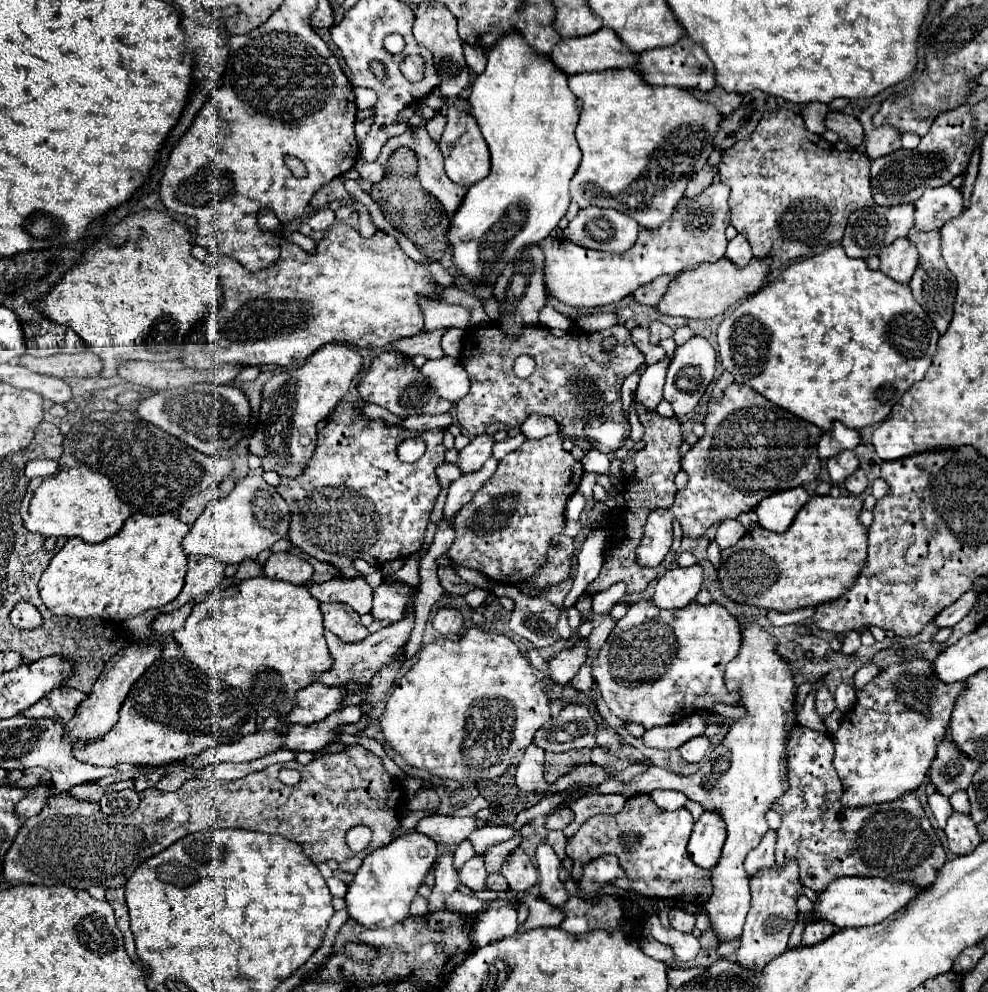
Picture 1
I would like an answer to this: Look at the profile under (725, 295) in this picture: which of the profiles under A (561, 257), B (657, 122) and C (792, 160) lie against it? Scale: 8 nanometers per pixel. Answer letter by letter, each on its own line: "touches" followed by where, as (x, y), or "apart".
A: touches (699, 266)
B: apart
C: touches (764, 259)

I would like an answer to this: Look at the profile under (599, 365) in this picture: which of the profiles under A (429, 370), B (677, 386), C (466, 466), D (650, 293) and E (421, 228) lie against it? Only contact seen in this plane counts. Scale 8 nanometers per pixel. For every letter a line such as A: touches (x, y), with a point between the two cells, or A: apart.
A: touches (468, 379)
B: apart
C: touches (483, 434)
D: apart
E: apart

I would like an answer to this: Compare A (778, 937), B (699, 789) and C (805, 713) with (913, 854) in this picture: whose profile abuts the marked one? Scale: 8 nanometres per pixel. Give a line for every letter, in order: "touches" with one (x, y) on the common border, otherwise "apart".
A: touches (797, 867)
B: touches (787, 766)
C: touches (812, 729)

